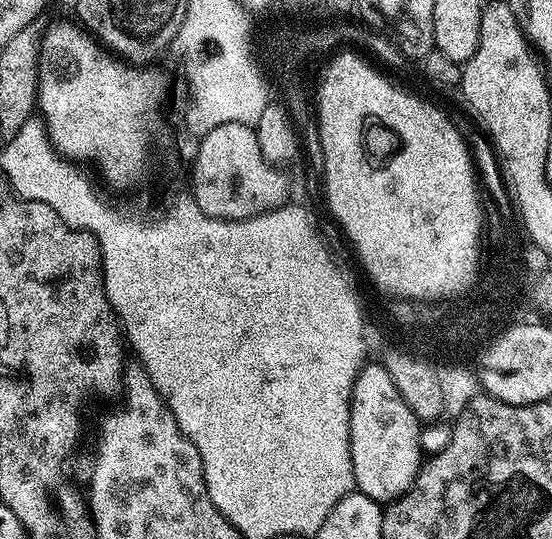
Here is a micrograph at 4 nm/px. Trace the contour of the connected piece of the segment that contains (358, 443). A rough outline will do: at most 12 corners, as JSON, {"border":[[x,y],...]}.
{"border":[[379,365],[349,404],[354,487],[382,504],[423,465],[422,419]]}

